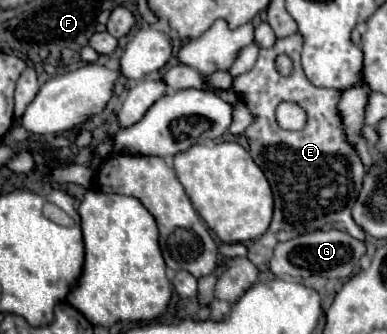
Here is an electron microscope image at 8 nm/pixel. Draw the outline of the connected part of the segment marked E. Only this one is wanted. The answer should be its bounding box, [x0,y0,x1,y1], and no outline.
[234,36,366,272]

